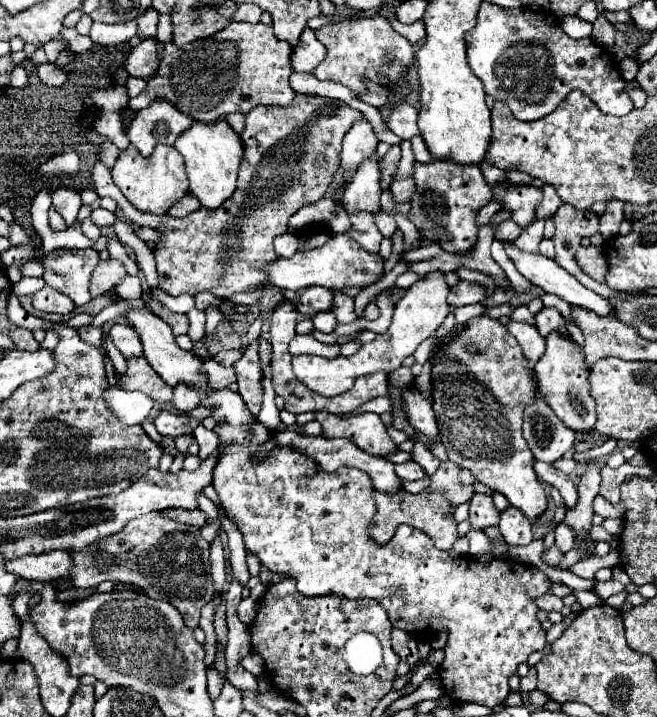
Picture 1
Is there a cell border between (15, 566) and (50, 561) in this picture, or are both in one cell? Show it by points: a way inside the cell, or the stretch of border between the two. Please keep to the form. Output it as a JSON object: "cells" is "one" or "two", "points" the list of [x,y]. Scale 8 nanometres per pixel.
{"cells":"one","points":[[34,569]]}

